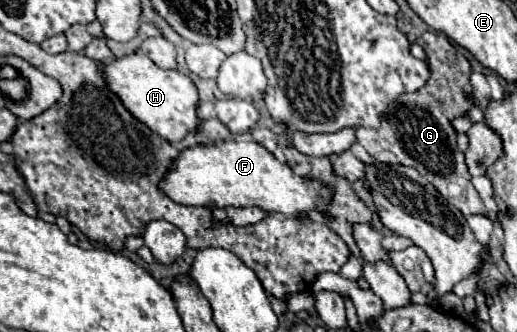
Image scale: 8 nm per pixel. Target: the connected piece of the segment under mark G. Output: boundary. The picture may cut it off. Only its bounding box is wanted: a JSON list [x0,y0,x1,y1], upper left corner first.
[356,33,486,215]

